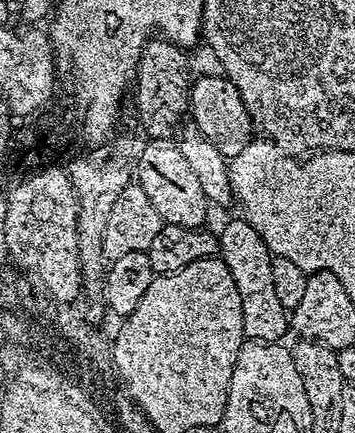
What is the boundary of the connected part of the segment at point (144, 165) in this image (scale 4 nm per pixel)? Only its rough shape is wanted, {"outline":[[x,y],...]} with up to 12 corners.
{"outline":[[170,139],[143,144],[136,184],[163,222],[200,229],[212,212]]}

